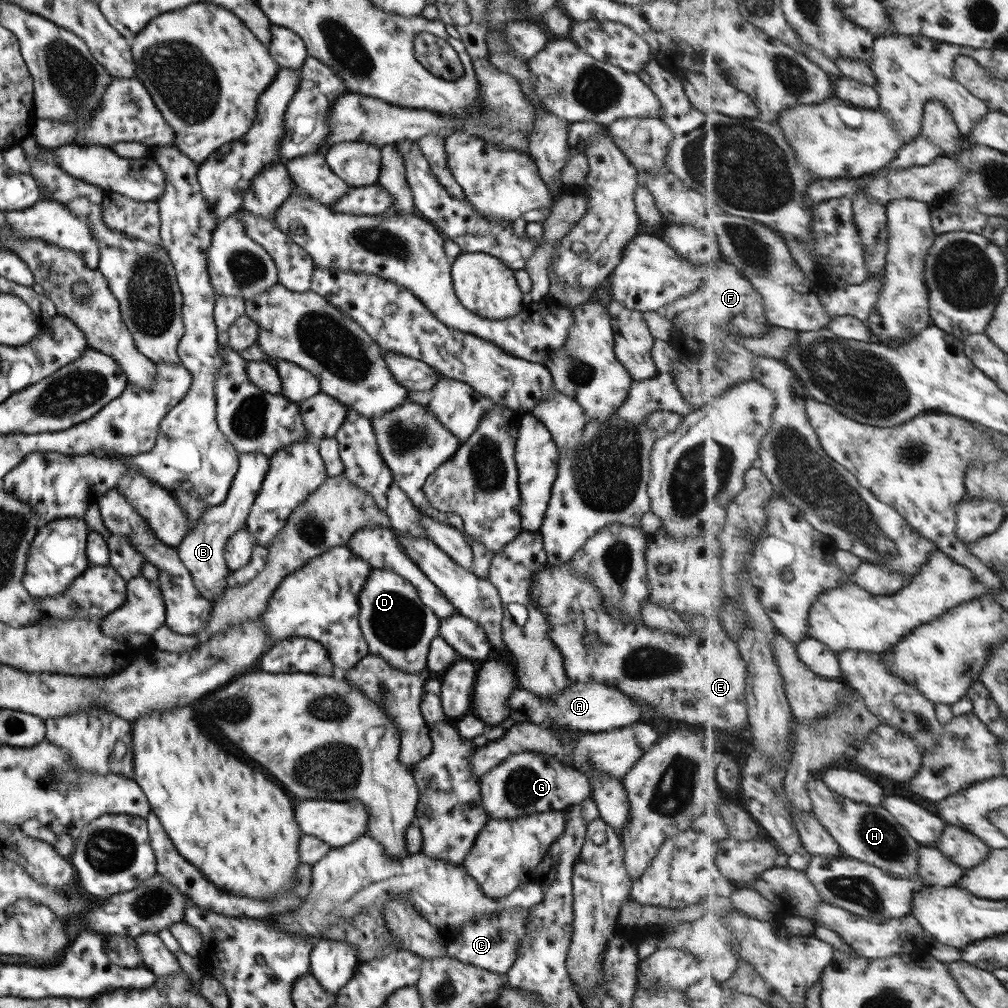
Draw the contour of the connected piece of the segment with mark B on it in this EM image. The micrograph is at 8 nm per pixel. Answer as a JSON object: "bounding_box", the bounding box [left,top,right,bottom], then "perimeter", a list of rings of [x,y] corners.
{"bounding_box":[176,454,269,603],"perimeter":[[[239,454],[239,467],[226,500],[220,506],[208,505],[204,514],[200,516],[196,528],[192,528],[176,548],[181,562],[186,565],[192,575],[196,589],[200,591],[202,597],[212,603],[223,595],[227,588],[226,578],[231,574],[224,561],[226,540],[240,527],[245,526],[250,507],[258,497],[268,469],[269,458],[264,454]]]}

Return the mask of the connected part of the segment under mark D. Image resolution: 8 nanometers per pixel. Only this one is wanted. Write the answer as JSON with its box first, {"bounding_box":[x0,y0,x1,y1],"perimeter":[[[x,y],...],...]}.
{"bounding_box":[358,569,440,674],"perimeter":[[[373,569],[364,588],[362,588],[362,592],[358,594],[358,601],[360,601],[360,628],[362,636],[368,643],[369,654],[386,659],[390,667],[406,671],[406,673],[426,674],[428,672],[427,656],[430,643],[438,635],[440,619],[432,612],[432,609],[428,609],[421,601],[415,586],[392,570]]]}

